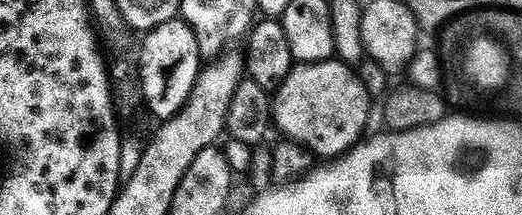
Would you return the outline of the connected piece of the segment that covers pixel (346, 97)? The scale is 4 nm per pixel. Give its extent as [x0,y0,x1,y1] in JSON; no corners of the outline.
[272,59,372,159]

